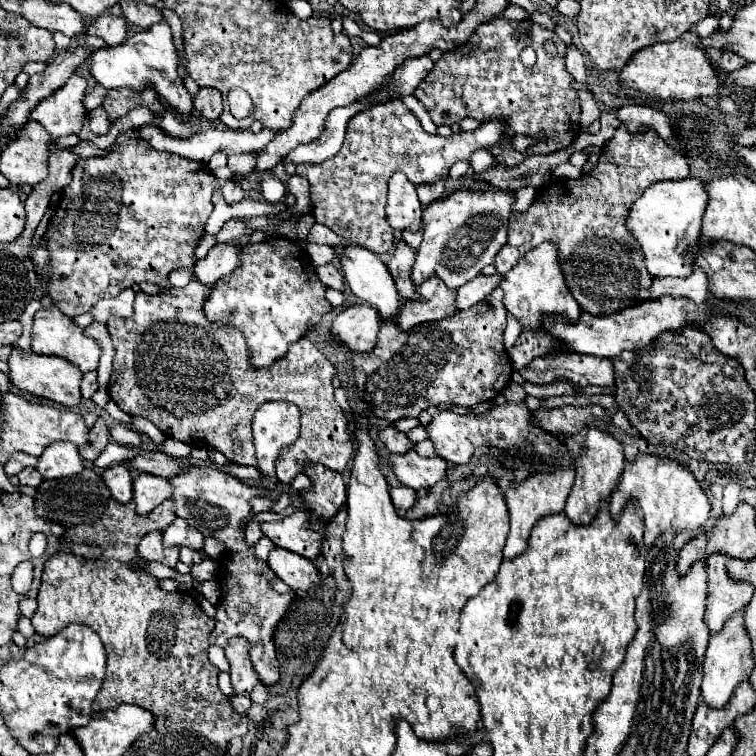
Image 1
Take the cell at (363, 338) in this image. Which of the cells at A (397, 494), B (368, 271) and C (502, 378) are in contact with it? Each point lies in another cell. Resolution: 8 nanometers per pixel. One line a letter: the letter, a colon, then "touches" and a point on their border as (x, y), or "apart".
A: apart
B: touches (373, 307)
C: touches (374, 345)

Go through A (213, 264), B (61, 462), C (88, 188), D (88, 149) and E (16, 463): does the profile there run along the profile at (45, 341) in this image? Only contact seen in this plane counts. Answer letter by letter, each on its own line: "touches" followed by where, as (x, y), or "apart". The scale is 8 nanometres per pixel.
A: apart
B: apart
C: touches (61, 312)
D: apart
E: apart

